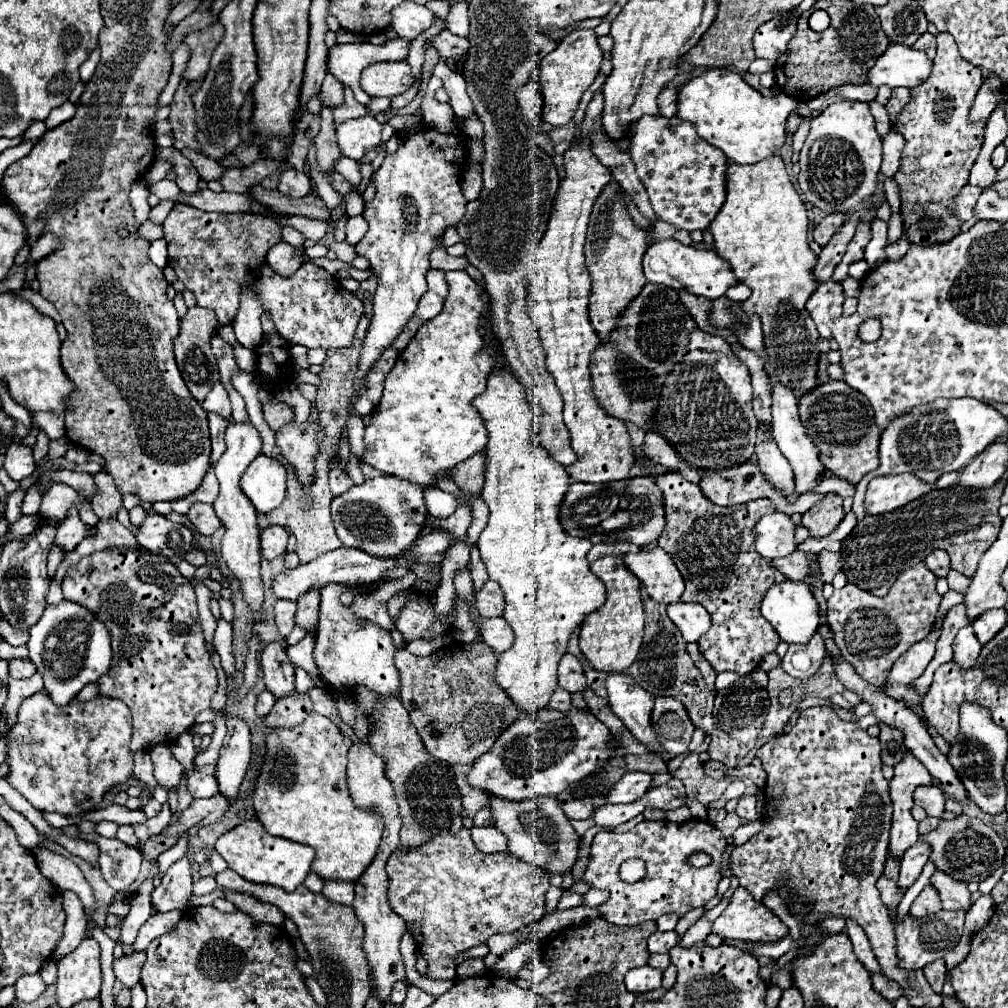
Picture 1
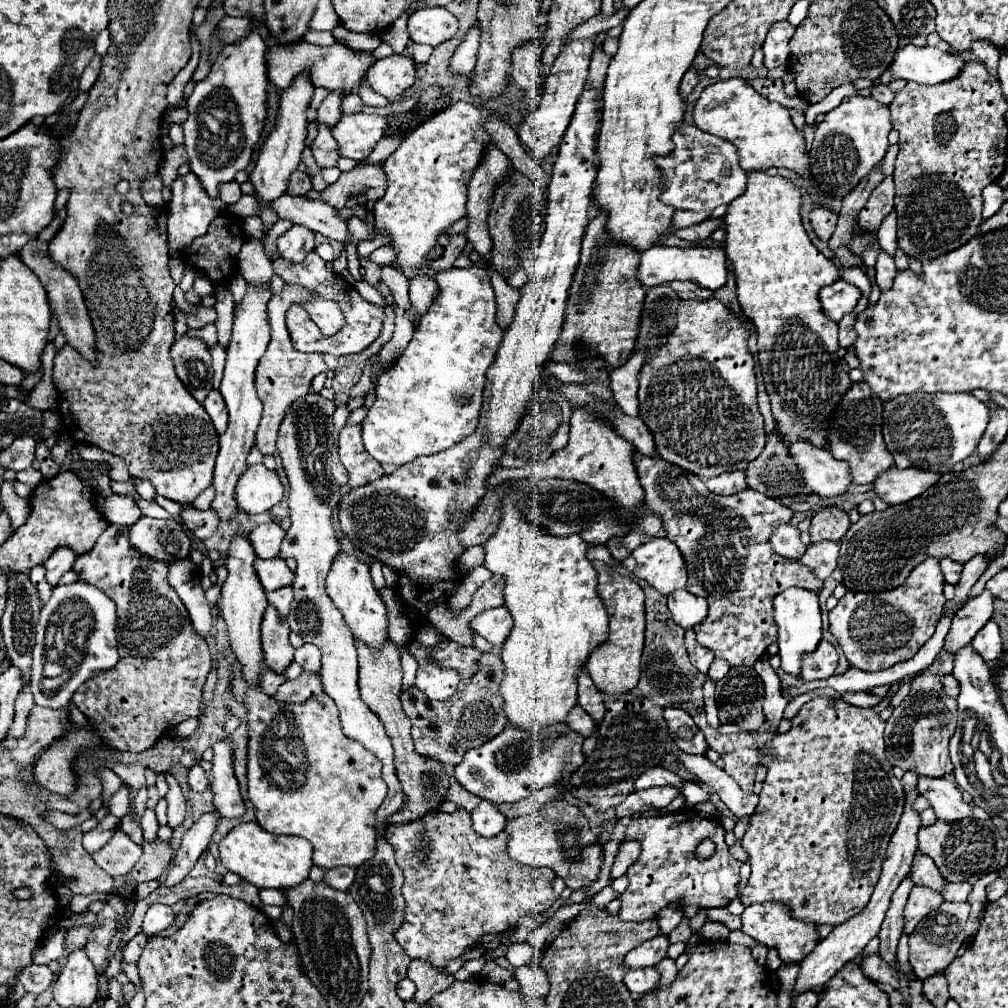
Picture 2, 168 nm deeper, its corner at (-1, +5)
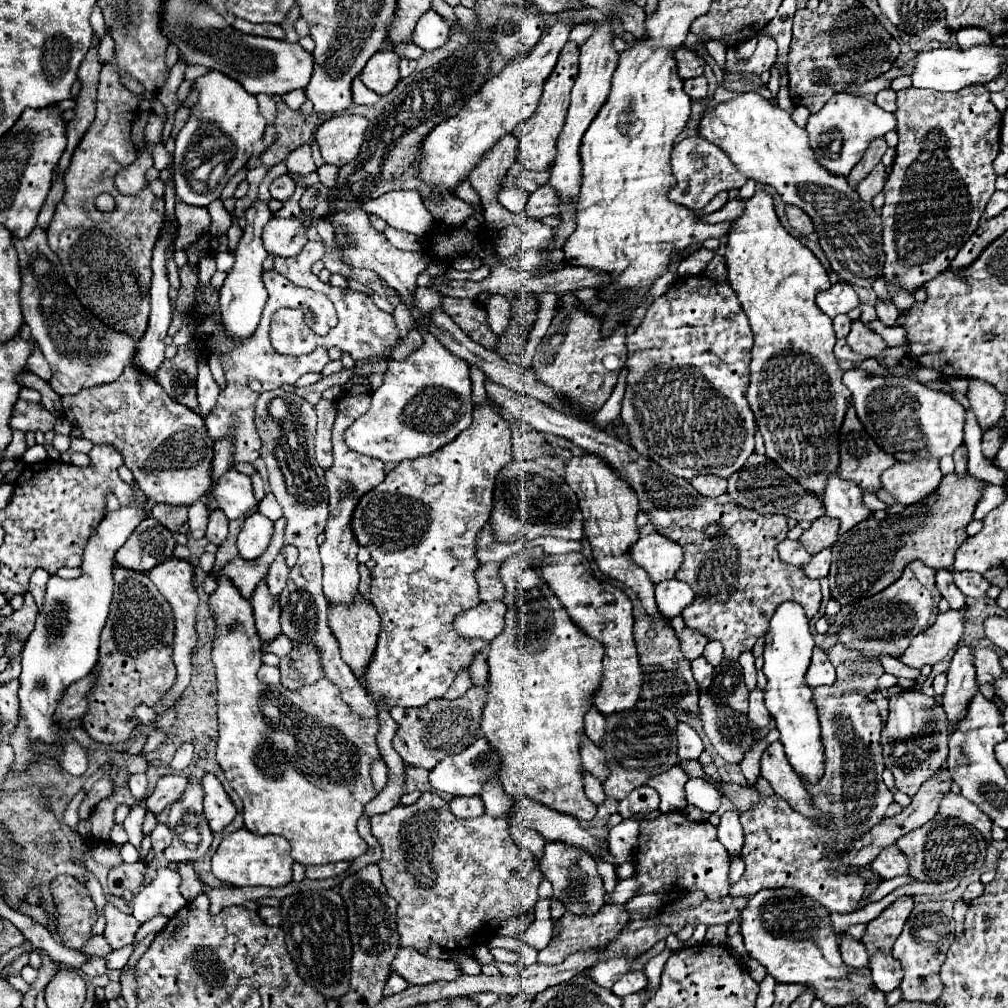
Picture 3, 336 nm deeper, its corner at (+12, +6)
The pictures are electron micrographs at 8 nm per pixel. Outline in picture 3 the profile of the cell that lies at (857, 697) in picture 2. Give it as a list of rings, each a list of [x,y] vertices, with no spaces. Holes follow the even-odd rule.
[[[819,646],[813,648],[813,658],[811,658],[809,670],[805,674],[805,682],[809,688],[833,686],[833,682],[835,682],[835,668],[829,662],[827,654]]]

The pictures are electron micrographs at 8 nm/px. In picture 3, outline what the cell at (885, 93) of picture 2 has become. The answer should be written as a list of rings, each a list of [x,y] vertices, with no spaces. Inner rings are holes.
[[[891,88],[881,90],[881,92],[875,96],[875,102],[877,102],[883,110],[893,112],[893,110],[895,110],[895,90],[891,90]]]

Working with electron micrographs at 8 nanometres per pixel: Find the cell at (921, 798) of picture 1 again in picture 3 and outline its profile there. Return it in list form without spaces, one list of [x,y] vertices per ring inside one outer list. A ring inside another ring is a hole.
[[[951,792],[943,794],[939,800],[939,814],[973,824],[977,826],[977,830],[981,830],[981,834],[985,834],[987,840],[991,840],[991,820],[977,806],[973,806],[973,802],[965,800],[961,794],[951,794]]]

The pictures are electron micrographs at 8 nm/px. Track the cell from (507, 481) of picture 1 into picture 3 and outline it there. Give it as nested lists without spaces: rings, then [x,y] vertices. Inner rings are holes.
[[[535,546],[501,562],[499,576],[505,586],[507,614],[503,632],[487,652],[489,702],[483,708],[481,732],[499,752],[501,770],[507,770],[501,774],[501,784],[509,798],[529,796],[577,820],[591,820],[597,806],[585,796],[577,746],[585,734],[585,710],[599,686],[603,646],[569,618],[559,598],[543,582],[535,566],[543,556],[543,548]]]

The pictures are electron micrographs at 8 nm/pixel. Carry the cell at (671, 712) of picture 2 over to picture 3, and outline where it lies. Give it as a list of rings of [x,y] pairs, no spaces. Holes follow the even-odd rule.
[[[677,722],[675,736],[677,736],[677,756],[681,760],[699,758],[699,754],[703,752],[703,742],[701,742],[699,734],[689,724]]]

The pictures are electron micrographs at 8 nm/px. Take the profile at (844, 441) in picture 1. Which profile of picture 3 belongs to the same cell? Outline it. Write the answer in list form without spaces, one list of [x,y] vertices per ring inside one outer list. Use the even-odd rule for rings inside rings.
[[[849,404],[845,420],[843,420],[843,426],[841,426],[841,434],[839,434],[839,458],[841,458],[839,470],[837,470],[839,478],[849,480],[849,482],[853,482],[853,484],[857,484],[857,486],[861,486],[863,490],[869,490],[869,492],[875,492],[875,490],[881,488],[881,482],[879,482],[881,472],[887,470],[887,468],[891,468],[895,464],[895,460],[889,454],[885,454],[873,442],[873,438],[869,438],[869,434],[865,432],[861,420],[855,414],[855,406],[853,404]]]

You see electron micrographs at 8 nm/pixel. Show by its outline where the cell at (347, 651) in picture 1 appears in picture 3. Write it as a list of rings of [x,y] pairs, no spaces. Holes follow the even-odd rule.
[[[341,394],[337,398],[337,420],[333,426],[333,466],[331,470],[325,472],[325,480],[327,480],[327,490],[329,490],[329,520],[325,526],[325,542],[319,548],[321,554],[321,562],[323,562],[323,592],[327,596],[327,600],[331,604],[345,604],[351,606],[357,598],[359,598],[359,572],[357,572],[357,540],[353,538],[351,532],[351,514],[355,504],[359,502],[359,498],[371,490],[373,486],[377,486],[383,478],[383,462],[375,460],[375,458],[365,458],[361,454],[353,454],[353,450],[349,450],[345,446],[343,440],[343,432],[347,430],[347,426],[351,426],[361,414],[367,412],[369,408],[369,394],[365,396],[345,396]]]

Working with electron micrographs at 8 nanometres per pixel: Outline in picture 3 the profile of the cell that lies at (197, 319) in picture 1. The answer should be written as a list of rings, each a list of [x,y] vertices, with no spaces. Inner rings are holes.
[[[179,348],[175,358],[163,360],[155,378],[173,400],[191,410],[197,410],[197,398],[195,398],[197,360],[191,350]]]

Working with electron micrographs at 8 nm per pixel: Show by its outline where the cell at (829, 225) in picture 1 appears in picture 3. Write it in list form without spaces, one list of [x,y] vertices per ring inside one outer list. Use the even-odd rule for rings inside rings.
[[[787,206],[785,212],[787,212],[791,228],[795,228],[801,236],[809,236],[809,234],[815,232],[815,226],[813,226],[811,218],[803,210],[799,210],[797,206]]]

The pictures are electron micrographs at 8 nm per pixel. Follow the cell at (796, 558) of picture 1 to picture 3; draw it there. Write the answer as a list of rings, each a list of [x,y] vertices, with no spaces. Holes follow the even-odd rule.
[[[825,548],[825,550],[813,554],[811,560],[803,566],[803,570],[809,578],[823,578],[829,572],[829,564],[831,564],[831,550]]]

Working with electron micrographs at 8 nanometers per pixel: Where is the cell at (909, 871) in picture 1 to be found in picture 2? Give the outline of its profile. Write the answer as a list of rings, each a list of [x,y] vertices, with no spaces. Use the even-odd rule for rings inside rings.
[[[906,877],[898,889],[894,891],[892,895],[892,903],[890,903],[890,909],[886,913],[886,919],[882,923],[882,929],[878,933],[880,937],[880,957],[894,969],[896,967],[896,951],[898,951],[898,941],[900,941],[900,935],[902,935],[902,927],[904,927],[904,921],[902,921],[902,911],[904,911],[904,905],[908,901],[908,893],[910,889],[914,887],[912,879]]]

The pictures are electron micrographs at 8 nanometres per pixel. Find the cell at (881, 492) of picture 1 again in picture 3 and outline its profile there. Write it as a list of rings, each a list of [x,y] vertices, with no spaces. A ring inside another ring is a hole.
[[[939,460],[931,462],[895,462],[881,474],[883,488],[895,498],[899,504],[913,504],[927,498],[939,486],[941,480]]]

